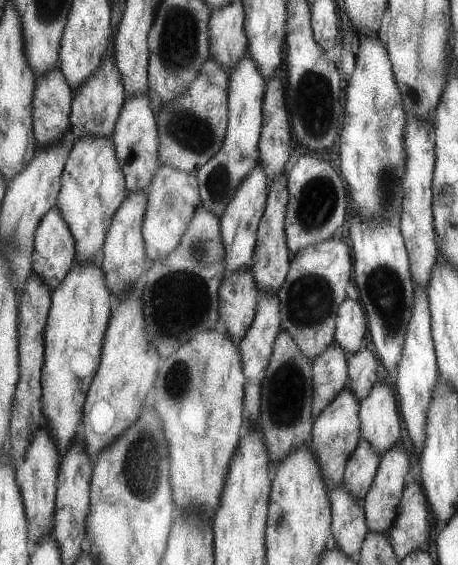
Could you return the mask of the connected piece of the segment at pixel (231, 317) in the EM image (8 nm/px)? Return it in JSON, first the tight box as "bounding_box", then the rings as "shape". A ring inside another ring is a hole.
{"bounding_box":[218,268,258,345],"shape":[[[250,268],[226,275],[218,290],[219,326],[238,345],[255,316],[258,291]]]}

